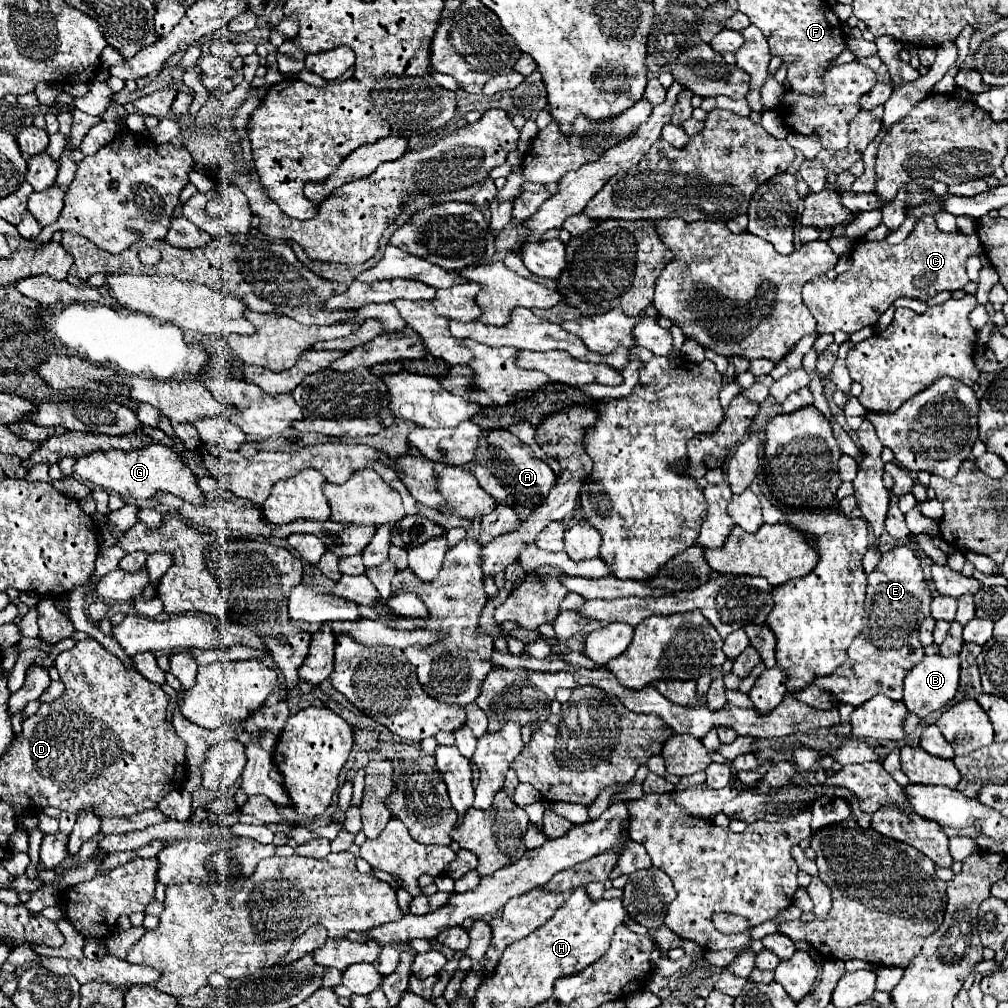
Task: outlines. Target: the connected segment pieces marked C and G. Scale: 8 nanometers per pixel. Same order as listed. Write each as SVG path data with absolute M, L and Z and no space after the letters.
M923 215L899 245L887 245L885 241L857 243L851 267L835 279L827 279L825 275L811 279L803 287L803 301L817 319L817 333L835 333L841 329L851 335L863 327L873 327L879 315L899 297L927 301L941 291L963 289L969 283L965 263L971 255L981 253L981 241L975 233L945 233L937 229L931 215Z
M145 445L143 449L111 449L111 451L95 451L83 457L75 457L73 477L83 479L91 485L99 485L109 493L119 493L123 497L131 499L149 499L155 495L155 491L167 491L183 501L203 505L203 493L199 493L195 485L195 475L189 467L183 465L177 453L173 449L167 449L167 445Z

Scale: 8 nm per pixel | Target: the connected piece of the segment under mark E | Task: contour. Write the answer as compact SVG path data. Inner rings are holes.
M895 547L883 553L877 569L867 575L863 631L847 649L847 661L831 675L813 679L813 685L829 691L837 703L849 703L853 707L863 705L879 693L901 701L905 675L925 657L919 641L919 623L929 615L929 605L931 591L917 553L911 547Z

